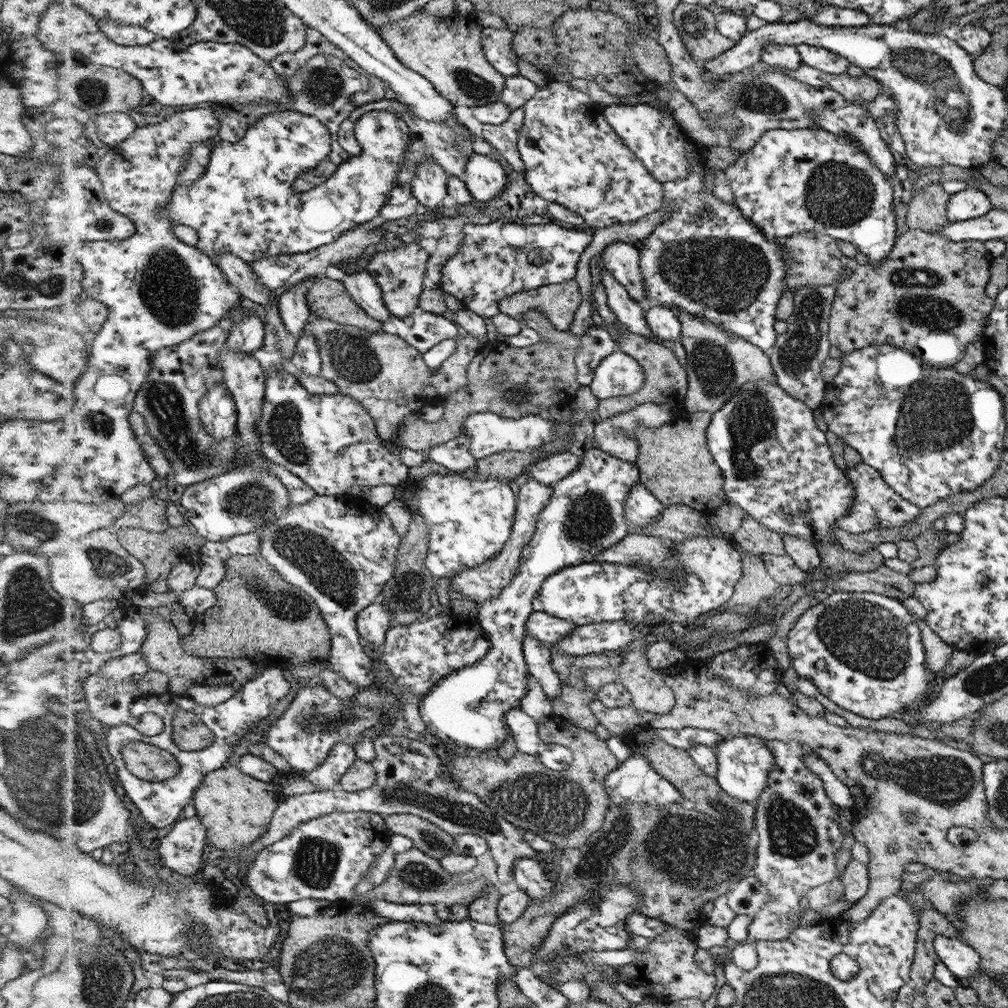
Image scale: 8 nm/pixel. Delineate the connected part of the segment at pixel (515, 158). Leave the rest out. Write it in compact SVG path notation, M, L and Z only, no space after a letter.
M523 107L514 109L506 122L499 125L484 125L481 137L500 152L516 171L524 170L524 164L517 150L519 131L522 129L524 119L525 110Z

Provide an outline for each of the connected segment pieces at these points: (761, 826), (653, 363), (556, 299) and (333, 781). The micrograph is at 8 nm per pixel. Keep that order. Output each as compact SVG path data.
M767 740L768 743L768 749L772 751L772 753L776 756L776 765L775 768L771 770L770 772L770 778L767 780L767 788L765 788L765 791L760 796L760 799L758 800L758 803L756 804L756 812L755 812L755 827L758 832L758 847L757 847L757 863L754 868L755 876L760 879L760 882L763 882L763 885L766 885L768 888L768 894L770 894L770 897L768 897L767 903L763 906L762 912L758 912L753 917L752 923L749 925L749 933L748 938L744 943L738 943L734 944L732 946L732 951L729 954L730 959L738 966L740 969L743 969L744 971L750 971L754 969L758 964L758 954L757 954L757 948L756 943L761 940L766 941L779 941L779 940L786 940L790 934L792 934L799 926L804 925L814 925L821 921L823 918L822 916L819 916L817 911L812 910L810 908L804 909L804 914L799 918L799 922L792 922L789 918L789 914L793 911L797 911L800 909L800 905L798 901L801 900L802 897L806 896L806 894L814 888L814 886L818 886L819 884L830 883L834 878L839 878L840 882L844 884L845 886L845 894L843 900L846 900L847 903L852 903L853 906L856 904L856 902L862 900L866 894L870 891L870 876L867 871L867 866L864 863L861 863L859 860L856 860L854 857L851 856L850 862L848 862L848 865L846 868L844 868L844 871L838 871L836 869L836 852L842 848L842 842L844 840L844 833L841 831L841 826L839 826L839 822L835 820L837 817L837 808L838 805L834 804L831 801L831 797L827 795L826 789L823 787L823 780L820 780L820 777L817 776L815 772L811 772L809 768L806 766L806 763L804 763L804 758L808 758L808 754L816 754L812 753L808 747L804 747L802 745L802 742L799 742L799 740L793 740L792 742L784 742L779 740Z
M622 326L619 329L619 333L618 335L616 331L614 332L615 341L619 343L618 350L627 353L631 357L635 357L635 359L643 365L646 372L645 385L640 390L637 390L634 396L614 396L612 398L599 400L597 411L598 414L600 414L600 418L606 420L620 416L622 411L630 411L634 407L638 407L644 403L667 404L670 407L674 407L679 403L682 404L687 394L687 371L685 367L680 365L674 352L665 347L664 343L656 342L642 335L626 331L626 328Z
M564 282L523 290L504 297L499 304L499 313L515 318L525 326L523 314L528 309L534 309L544 313L556 330L568 331L580 303L581 295L577 282Z
M338 742L332 748L324 765L311 772L306 772L305 775L312 784L319 786L322 791L334 790L338 787L339 780L350 770L356 759L355 748L352 748L350 744Z

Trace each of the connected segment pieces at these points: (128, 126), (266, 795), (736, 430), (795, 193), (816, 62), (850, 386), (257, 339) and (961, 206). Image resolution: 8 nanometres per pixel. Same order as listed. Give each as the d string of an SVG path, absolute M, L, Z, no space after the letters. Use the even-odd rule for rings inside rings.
M126 112L97 115L99 136L110 146L116 146L130 139L138 131L138 122Z
M237 766L222 767L211 772L202 786L196 790L193 804L198 815L204 819L208 827L208 845L223 851L241 851L270 830L271 820L281 805L280 792L274 783L266 782L244 772Z
M748 381L720 407L718 412L712 414L712 420L710 420L706 427L706 438L708 450L723 474L723 487L726 489L727 502L737 504L745 510L746 515L755 518L760 524L767 526L770 530L774 530L780 536L792 535L798 538L805 538L816 547L820 542L828 542L832 546L843 547L835 540L833 530L839 527L836 523L837 520L843 517L848 511L851 511L853 502L855 501L855 486L847 478L844 470L838 468L832 460L828 439L824 432L816 426L814 412L807 404L804 404L804 401L792 397L782 386L776 384L774 381Z
M808 128L771 129L764 132L756 145L742 153L724 173L734 193L734 204L768 240L783 240L787 236L815 230L835 240L851 242L876 268L895 246L897 226L894 224L892 186L850 138Z
M803 44L797 46L803 63L828 74L842 74L851 69L847 57L840 56L826 48Z
M891 344L874 345L853 350L841 355L841 367L839 373L829 382L824 393L823 408L824 421L828 430L839 436L846 445L855 448L861 456L861 462L873 466L890 488L899 494L904 500L925 509L939 500L948 499L949 496L975 490L982 487L987 480L995 476L999 463L1005 450L1006 422L1004 422L1004 402L1000 393L988 382L970 375L960 374L946 368L936 368L917 357L914 353L892 346Z
M250 311L233 330L227 346L237 352L263 350L262 347L266 342L266 325L267 323L264 323L262 318L256 316L256 312Z
M976 188L967 189L964 192L956 192L956 194L950 195L946 206L949 222L978 219L994 209L991 198L986 193L976 190Z

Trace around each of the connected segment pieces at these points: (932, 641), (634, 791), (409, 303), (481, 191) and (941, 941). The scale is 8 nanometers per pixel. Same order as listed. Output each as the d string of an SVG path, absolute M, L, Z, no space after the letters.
M914 618L916 626L922 631L922 642L924 642L924 654L926 654L927 667L930 672L940 674L946 668L950 657L952 657L952 647L944 643L927 623L920 619Z
M631 755L626 762L618 765L614 771L606 776L606 789L611 799L611 805L629 806L629 804L643 803L650 806L667 808L675 802L682 803L683 796L674 785L664 779L652 765L648 763L646 757L642 755Z
M413 242L408 245L400 245L396 249L374 252L374 257L368 262L366 272L381 288L384 304L392 315L408 316L418 310L419 296L423 287L428 284L424 272L430 250L430 244L421 243L420 245Z
M476 153L468 159L462 180L476 202L486 203L504 191L508 176L500 162Z
M936 935L933 945L939 959L966 985L981 970L980 954L960 938Z

